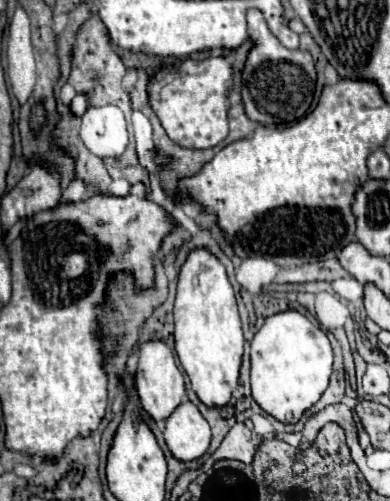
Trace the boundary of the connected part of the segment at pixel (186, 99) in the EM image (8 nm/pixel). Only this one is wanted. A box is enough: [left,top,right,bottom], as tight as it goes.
[148,56,232,148]

